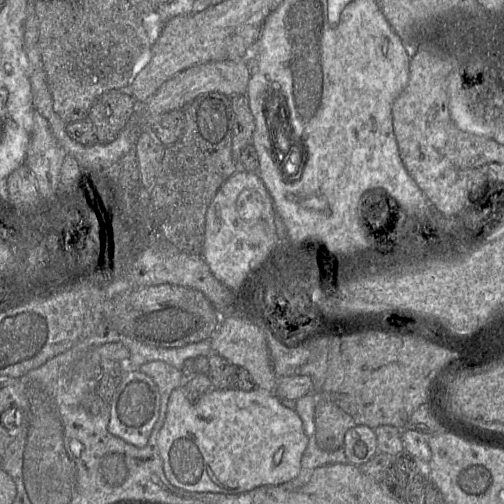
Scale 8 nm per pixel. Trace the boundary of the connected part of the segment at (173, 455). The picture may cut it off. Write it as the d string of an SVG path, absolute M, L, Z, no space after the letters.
M183 385L175 388L168 400L165 420L158 434L158 450L163 463L163 471L166 479L175 487L190 492L214 492L224 494L239 494L250 491L262 485L280 485L295 479L301 467L301 459L308 445L308 437L305 434L302 420L296 411L285 407L274 391L266 391L255 388L250 391L243 391L235 387L227 389L212 388L202 395L196 403L192 403L183 389Z

